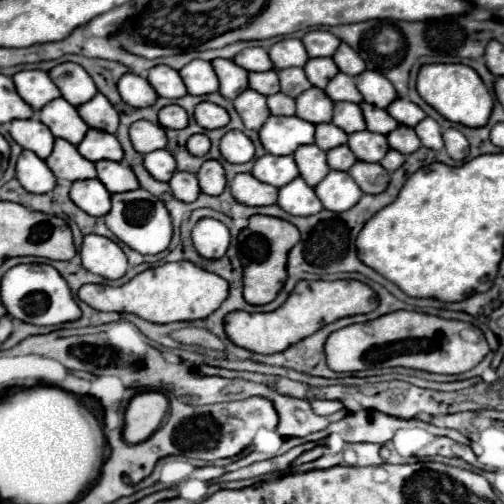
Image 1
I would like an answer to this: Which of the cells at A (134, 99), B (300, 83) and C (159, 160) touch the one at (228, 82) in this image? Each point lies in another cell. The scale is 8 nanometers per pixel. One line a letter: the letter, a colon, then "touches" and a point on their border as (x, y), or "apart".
A: apart
B: apart
C: apart

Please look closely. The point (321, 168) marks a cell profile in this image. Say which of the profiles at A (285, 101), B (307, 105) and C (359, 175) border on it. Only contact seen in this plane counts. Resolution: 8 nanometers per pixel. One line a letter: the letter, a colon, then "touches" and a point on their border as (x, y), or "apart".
A: apart
B: apart
C: apart

